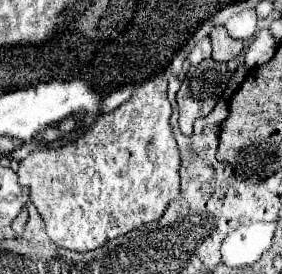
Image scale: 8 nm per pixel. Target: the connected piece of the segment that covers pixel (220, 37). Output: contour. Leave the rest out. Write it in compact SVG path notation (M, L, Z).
M216 26L210 32L210 40L212 40L212 48L214 48L212 58L216 62L230 62L242 52L242 42L230 38L224 26Z

